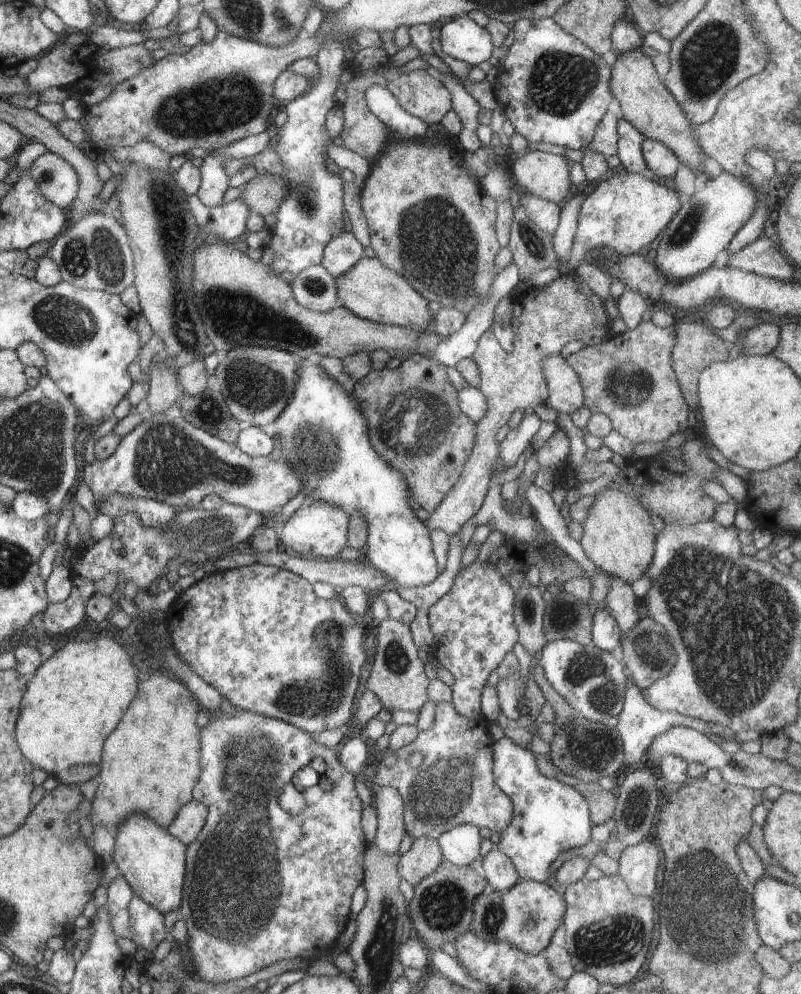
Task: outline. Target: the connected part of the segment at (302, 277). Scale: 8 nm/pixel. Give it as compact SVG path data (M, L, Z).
M322 264L305 268L289 285L294 298L306 308L326 312L340 306L335 276Z

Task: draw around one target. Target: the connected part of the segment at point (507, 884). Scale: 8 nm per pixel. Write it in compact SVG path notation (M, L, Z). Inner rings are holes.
M495 849L482 857L477 870L489 882L493 893L508 890L521 880L512 860Z

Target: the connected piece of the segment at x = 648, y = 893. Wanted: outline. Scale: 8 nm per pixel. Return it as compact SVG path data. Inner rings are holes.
M652 837L626 847L618 861L618 874L624 879L627 887L636 896L652 897L654 890L656 890L656 874L658 874L658 868L660 868L660 850L658 850L656 844L652 843Z

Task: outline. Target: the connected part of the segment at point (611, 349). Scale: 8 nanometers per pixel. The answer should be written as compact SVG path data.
M642 321L636 328L600 344L588 345L565 358L582 383L583 405L592 414L608 416L613 429L635 445L664 442L672 434L688 428L691 410L672 366L676 337L674 325L660 328L652 321Z

